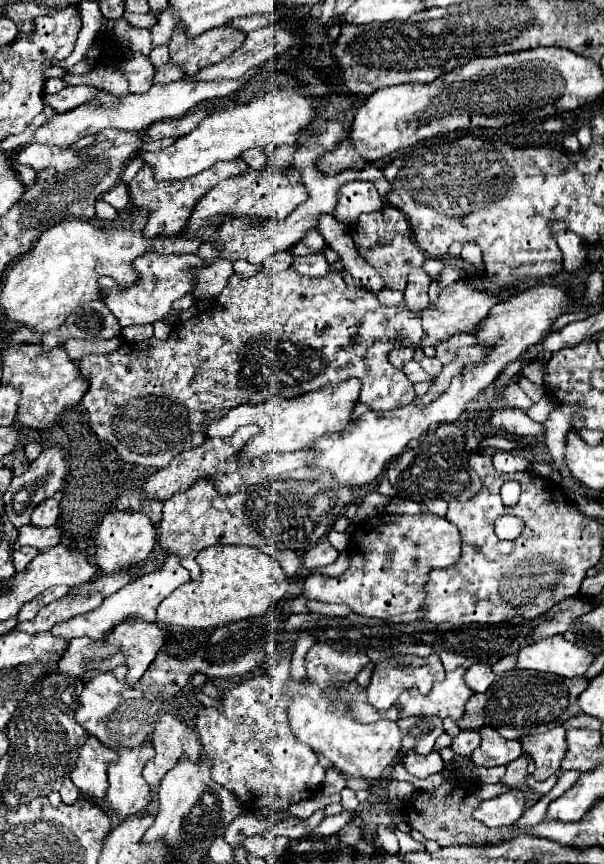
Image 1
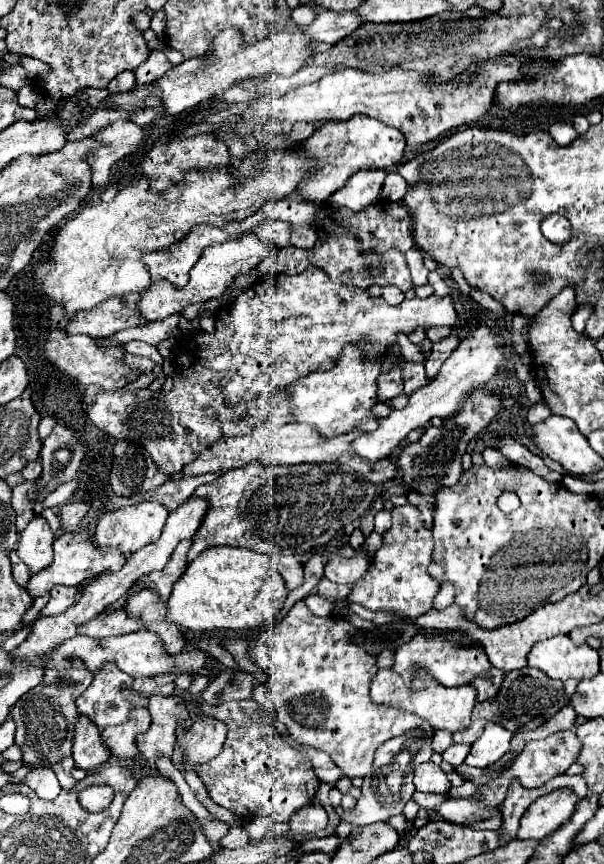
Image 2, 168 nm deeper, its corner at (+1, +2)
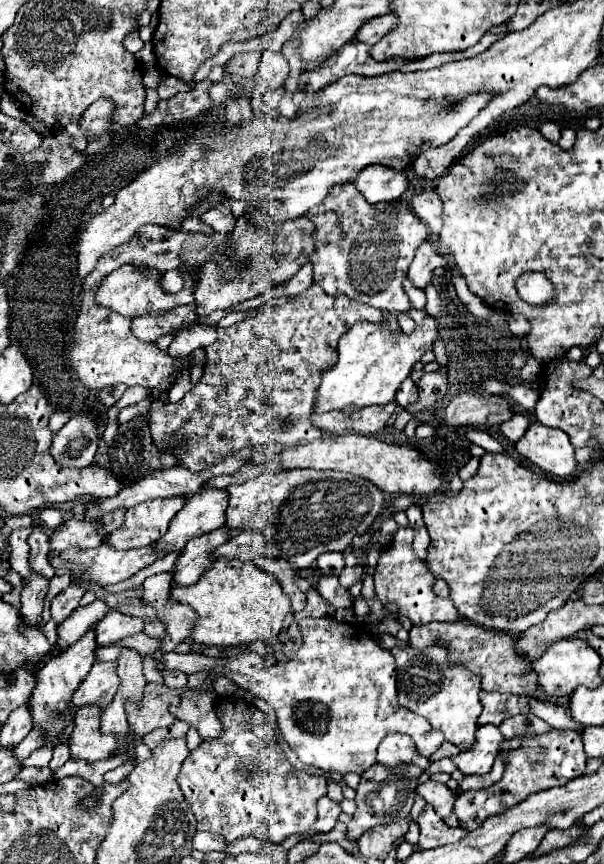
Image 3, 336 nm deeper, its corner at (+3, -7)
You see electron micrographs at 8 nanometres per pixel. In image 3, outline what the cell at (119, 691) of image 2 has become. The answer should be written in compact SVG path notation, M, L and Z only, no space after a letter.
M94 662L88 676L82 680L78 690L72 696L72 704L78 708L84 704L98 704L102 708L112 702L118 690L120 678L116 674L116 662Z

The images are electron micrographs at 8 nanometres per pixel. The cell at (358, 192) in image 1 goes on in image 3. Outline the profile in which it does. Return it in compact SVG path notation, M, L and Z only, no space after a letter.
M374 164L362 170L354 186L362 192L362 196L370 202L390 202L398 200L408 188L408 176L404 170L392 170L384 164Z

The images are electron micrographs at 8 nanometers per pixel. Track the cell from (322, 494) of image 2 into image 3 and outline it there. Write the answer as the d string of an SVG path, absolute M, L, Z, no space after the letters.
M286 470L280 474L264 472L254 480L248 480L242 486L230 486L230 504L226 510L226 526L242 530L236 538L222 544L216 554L232 556L244 562L250 562L258 556L272 556L290 562L294 568L304 570L312 568L316 558L322 552L344 552L352 538L370 530L372 522L384 508L384 492L372 482L352 476L352 474L336 474L336 472L318 472L318 470Z

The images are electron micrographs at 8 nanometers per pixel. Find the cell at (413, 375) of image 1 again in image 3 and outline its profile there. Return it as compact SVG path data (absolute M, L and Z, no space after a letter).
M406 378L406 380L402 382L398 394L396 394L396 402L398 402L402 408L406 408L406 406L414 404L416 400L418 400L418 388L416 388L416 384L414 384L410 378Z

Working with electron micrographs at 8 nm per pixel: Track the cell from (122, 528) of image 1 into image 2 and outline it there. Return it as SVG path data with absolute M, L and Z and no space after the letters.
M144 501L144 503L138 503L138 505L130 505L130 507L122 507L122 509L114 509L110 513L106 513L98 525L96 525L96 533L94 533L94 539L96 539L96 545L102 545L102 547L114 547L118 549L122 555L130 555L154 541L158 541L164 525L166 525L166 509L162 509L158 503L154 501Z

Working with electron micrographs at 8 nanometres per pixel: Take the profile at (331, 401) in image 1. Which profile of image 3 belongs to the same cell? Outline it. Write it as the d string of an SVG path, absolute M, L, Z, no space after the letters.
M424 316L424 322L414 328L412 334L394 334L388 320L382 322L356 322L338 342L338 364L322 374L322 384L318 388L314 410L330 412L330 410L344 410L346 406L372 406L372 404L388 404L394 402L400 384L408 378L414 364L432 350L434 342L438 340L438 322L432 316Z

